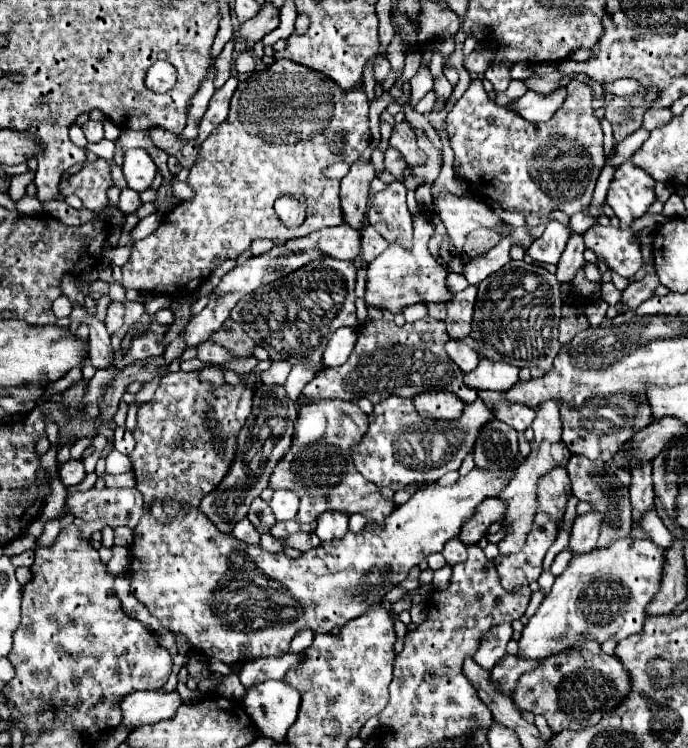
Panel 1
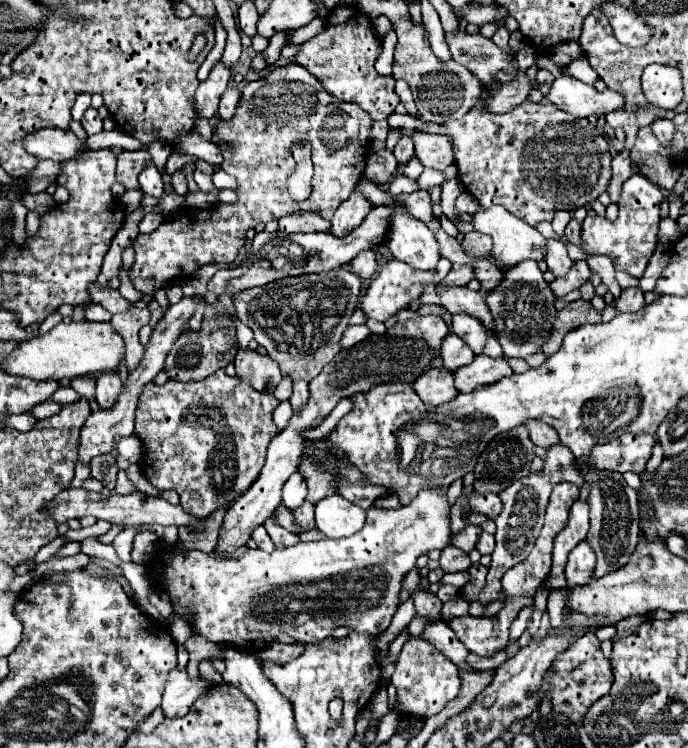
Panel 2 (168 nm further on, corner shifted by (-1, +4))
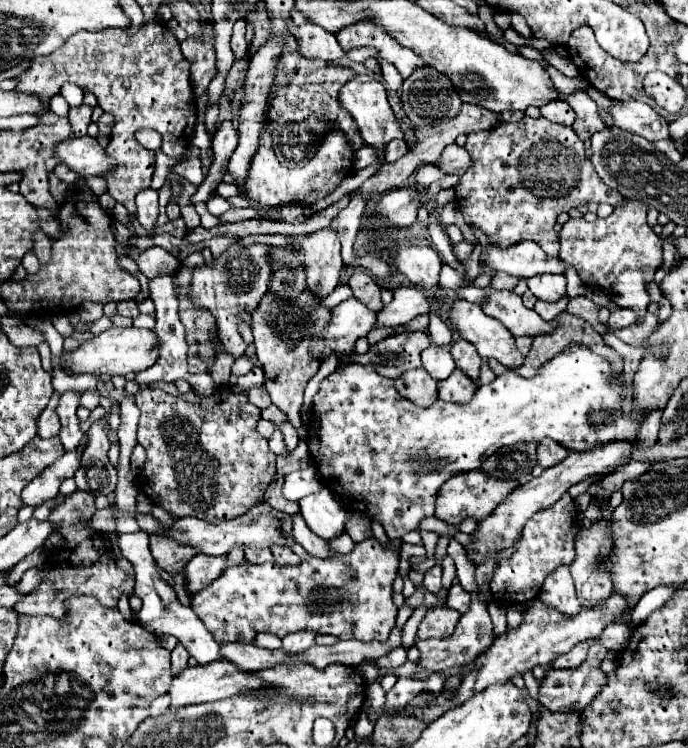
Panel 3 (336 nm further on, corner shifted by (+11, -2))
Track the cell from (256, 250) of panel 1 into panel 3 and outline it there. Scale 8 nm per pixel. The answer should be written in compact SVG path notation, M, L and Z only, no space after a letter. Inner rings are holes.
M332 227L308 233L308 235L284 235L290 243L300 245L304 259L308 263L306 277L308 287L320 297L326 297L334 291L342 273L340 257L340 233Z

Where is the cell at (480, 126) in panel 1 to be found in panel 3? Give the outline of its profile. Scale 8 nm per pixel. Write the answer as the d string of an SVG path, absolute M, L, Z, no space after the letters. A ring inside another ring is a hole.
M524 115L518 123L500 121L490 131L470 133L464 149L470 153L472 165L464 175L460 175L460 183L454 187L456 201L462 209L466 225L480 227L488 239L492 239L492 243L500 243L500 247L508 247L508 243L518 243L520 239L530 239L544 247L550 257L558 259L560 239L554 231L554 225L562 211L588 205L590 201L610 203L614 207L624 201L598 177L592 161L586 157L584 141L574 133L574 129L548 121L546 117L532 119Z

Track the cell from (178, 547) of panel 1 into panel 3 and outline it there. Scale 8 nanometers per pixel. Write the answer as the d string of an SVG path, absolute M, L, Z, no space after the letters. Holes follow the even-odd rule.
M366 537L356 543L350 553L336 553L326 559L310 555L298 565L278 563L240 563L232 565L218 579L202 587L192 595L192 611L204 621L206 629L218 643L254 643L254 637L262 631L284 637L298 631L314 631L316 635L334 635L338 639L388 639L398 607L392 603L392 581L398 575L400 545L388 541L382 545L376 537Z

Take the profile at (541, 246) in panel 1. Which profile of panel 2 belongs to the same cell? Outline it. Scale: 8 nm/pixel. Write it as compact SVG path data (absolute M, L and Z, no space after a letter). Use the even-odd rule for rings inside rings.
M548 241L548 255L546 255L548 269L554 273L554 277L564 277L568 269L572 267L572 259L568 257L566 245L562 241Z

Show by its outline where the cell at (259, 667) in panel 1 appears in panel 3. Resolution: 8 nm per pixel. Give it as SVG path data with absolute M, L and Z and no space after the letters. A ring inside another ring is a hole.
M300 631L300 633L292 633L292 635L286 635L282 639L282 649L290 655L296 655L296 653L302 653L306 649L310 649L312 645L316 645L314 641L316 635L312 635L312 631Z

